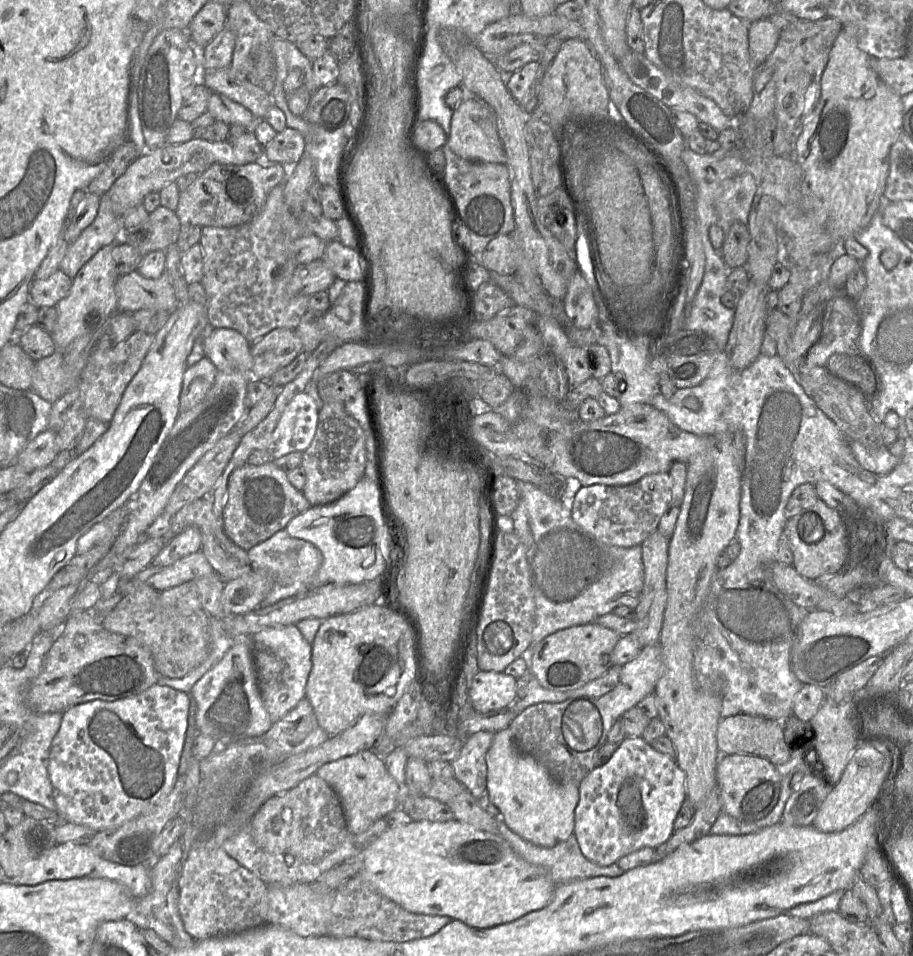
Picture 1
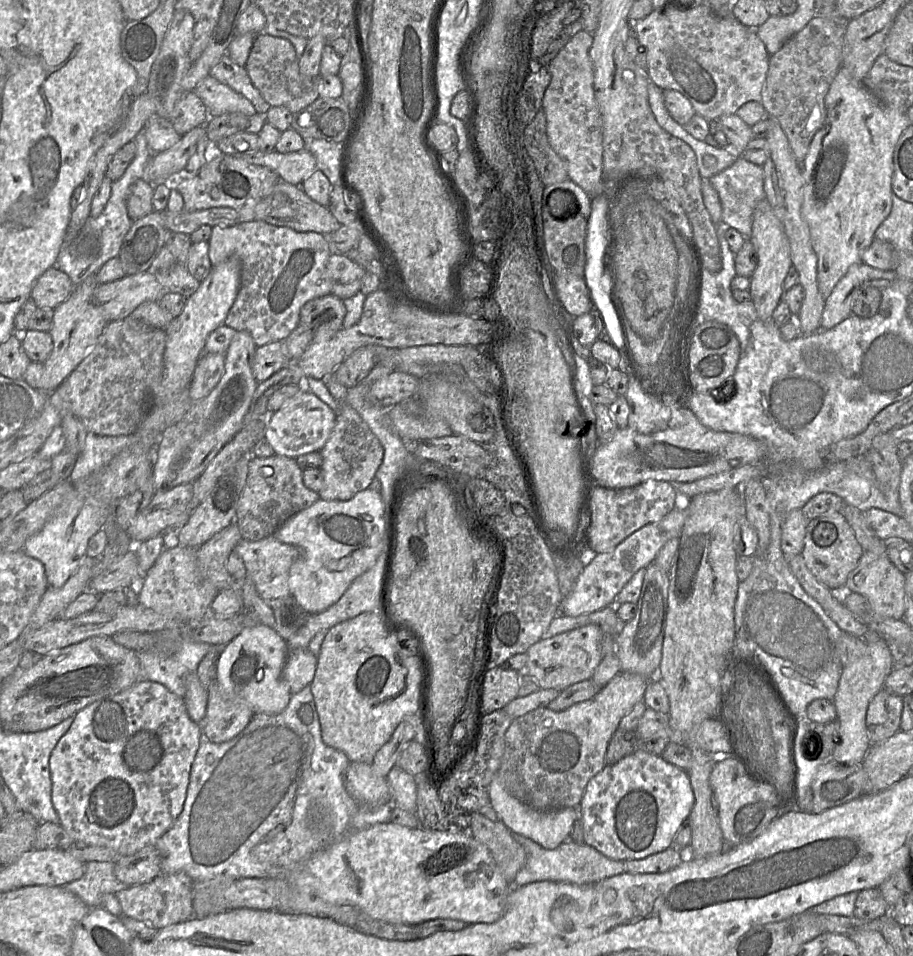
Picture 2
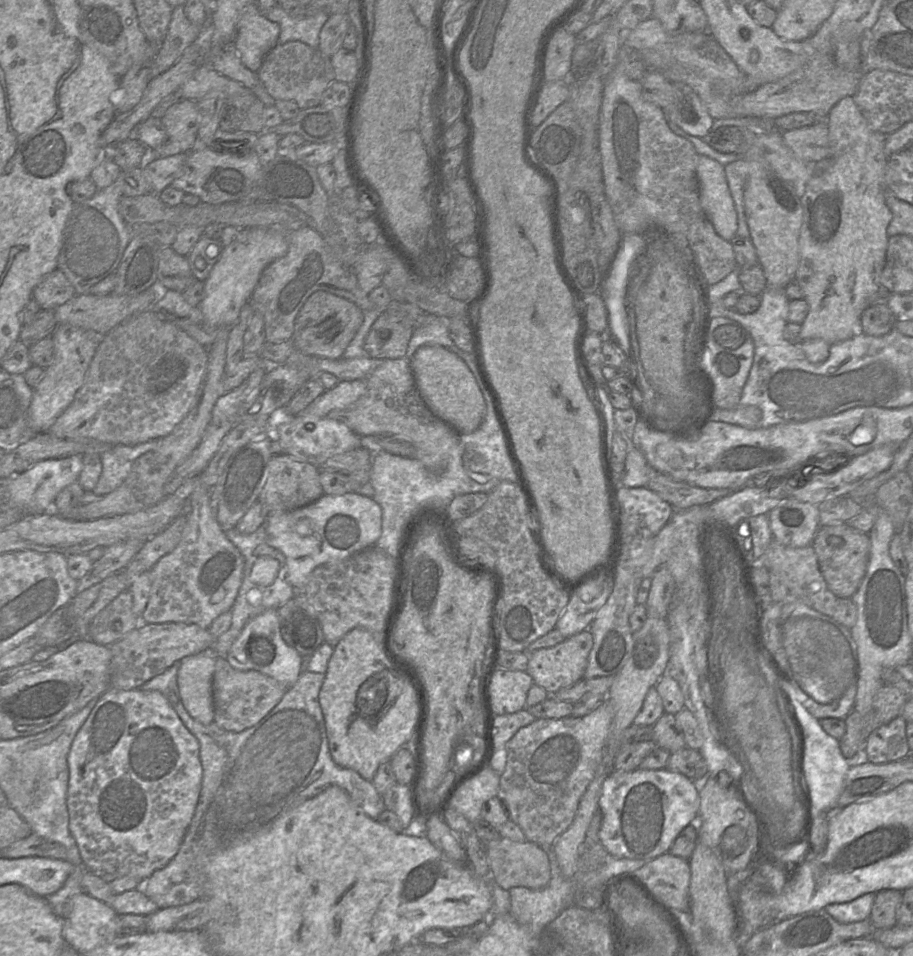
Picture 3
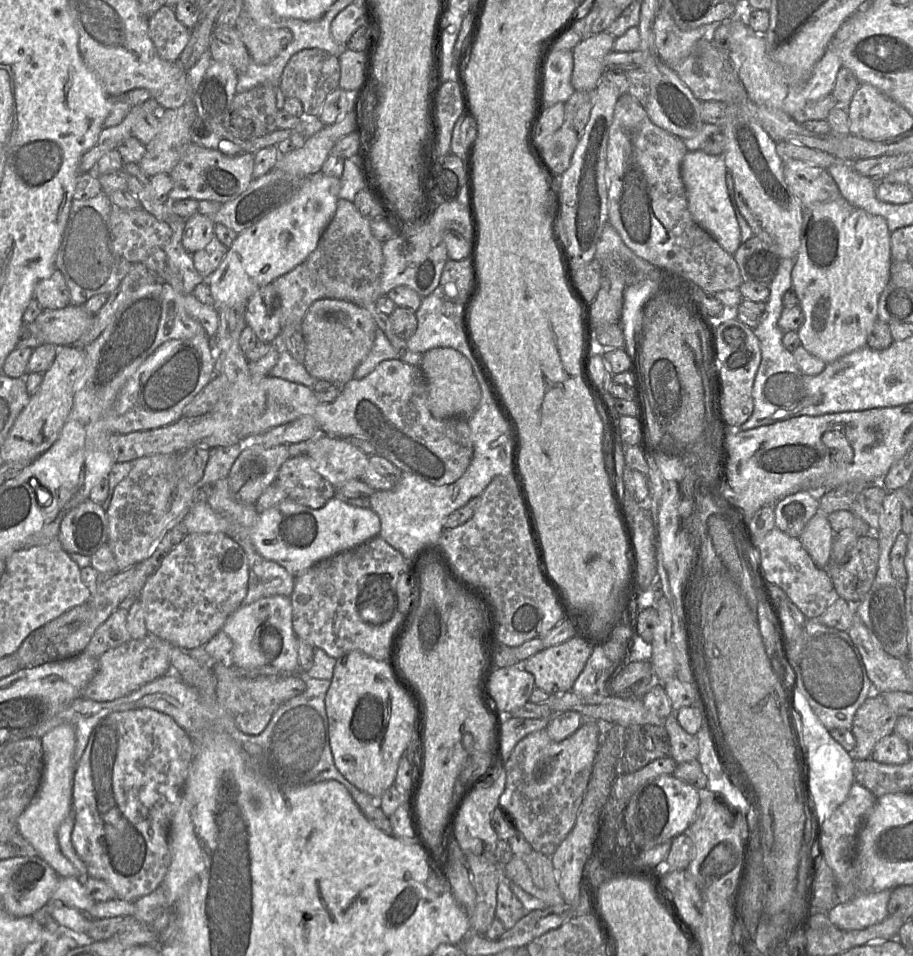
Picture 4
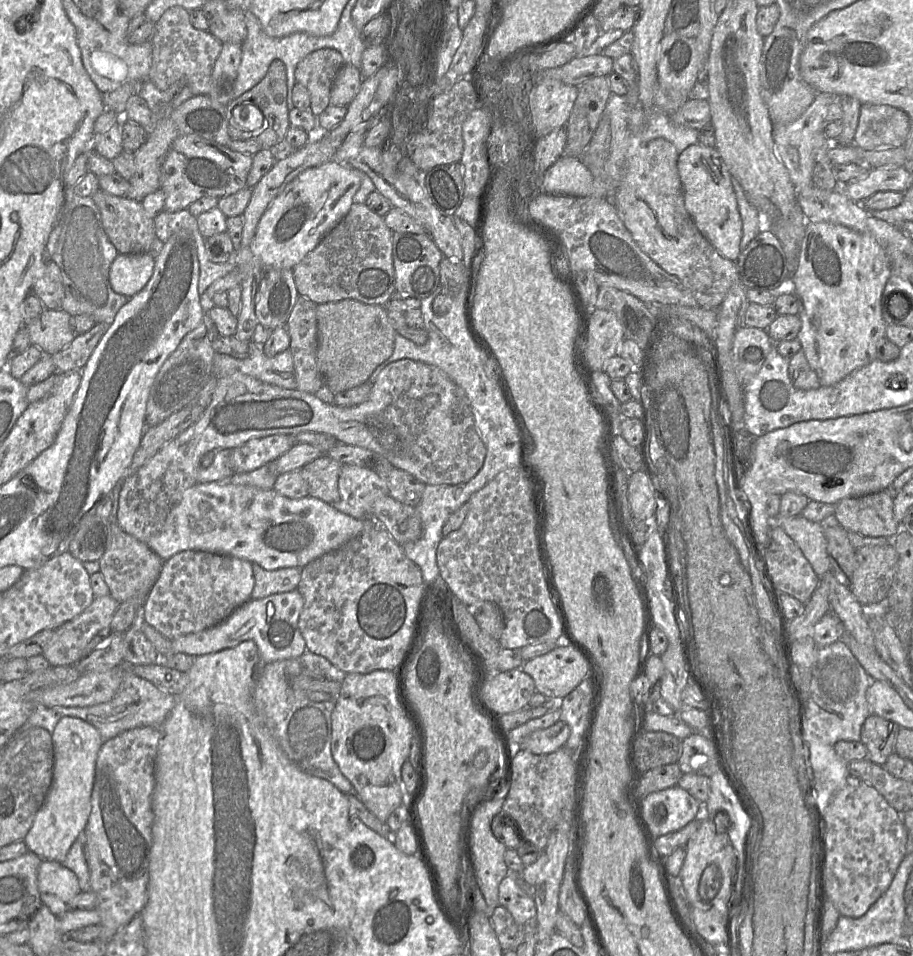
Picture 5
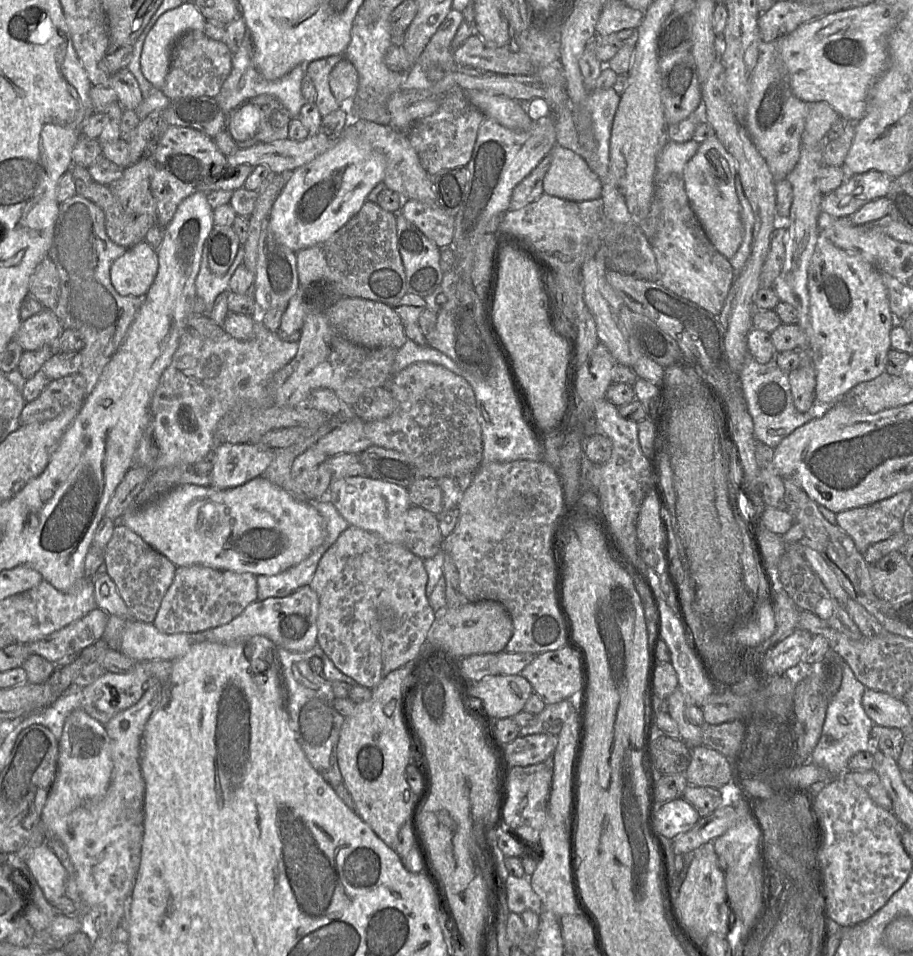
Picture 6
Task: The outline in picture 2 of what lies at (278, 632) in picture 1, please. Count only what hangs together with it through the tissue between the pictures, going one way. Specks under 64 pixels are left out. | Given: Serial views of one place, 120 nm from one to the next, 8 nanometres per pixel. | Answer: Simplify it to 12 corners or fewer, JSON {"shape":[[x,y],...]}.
{"shape":[[290,649],[282,680],[292,695],[309,685],[317,658]]}

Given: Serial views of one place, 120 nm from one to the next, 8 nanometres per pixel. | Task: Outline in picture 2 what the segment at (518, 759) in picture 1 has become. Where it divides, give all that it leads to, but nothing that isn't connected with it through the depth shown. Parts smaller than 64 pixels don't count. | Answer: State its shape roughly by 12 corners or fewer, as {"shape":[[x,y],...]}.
{"shape":[[499,771],[487,788],[510,831],[545,849],[571,839],[579,807],[535,809]]}

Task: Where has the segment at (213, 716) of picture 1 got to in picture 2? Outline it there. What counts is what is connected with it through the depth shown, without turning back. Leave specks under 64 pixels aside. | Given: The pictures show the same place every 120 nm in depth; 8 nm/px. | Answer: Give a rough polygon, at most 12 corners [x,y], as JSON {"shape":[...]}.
{"shape":[[268,626],[225,645],[216,680],[254,714],[282,712],[290,647]]}

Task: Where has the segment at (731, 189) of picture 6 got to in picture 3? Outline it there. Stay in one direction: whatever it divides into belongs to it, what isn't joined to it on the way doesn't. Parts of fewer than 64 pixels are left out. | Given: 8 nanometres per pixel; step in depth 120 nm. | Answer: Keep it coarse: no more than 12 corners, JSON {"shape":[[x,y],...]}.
{"shape":[[696,156],[701,207],[730,242],[737,215],[724,166]]}

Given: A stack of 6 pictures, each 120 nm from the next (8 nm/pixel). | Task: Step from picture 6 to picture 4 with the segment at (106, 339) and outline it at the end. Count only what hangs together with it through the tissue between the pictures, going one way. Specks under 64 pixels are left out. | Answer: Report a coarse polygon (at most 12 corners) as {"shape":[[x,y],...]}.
{"shape":[[102,192],[73,200],[57,251],[70,304],[120,284]]}

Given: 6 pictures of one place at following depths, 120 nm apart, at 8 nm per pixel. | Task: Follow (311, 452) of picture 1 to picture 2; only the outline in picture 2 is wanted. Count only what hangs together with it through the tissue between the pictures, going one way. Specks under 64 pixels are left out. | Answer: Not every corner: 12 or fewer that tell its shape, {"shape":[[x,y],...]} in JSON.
{"shape":[[330,376],[335,426],[319,451],[323,500],[368,488],[383,448]]}

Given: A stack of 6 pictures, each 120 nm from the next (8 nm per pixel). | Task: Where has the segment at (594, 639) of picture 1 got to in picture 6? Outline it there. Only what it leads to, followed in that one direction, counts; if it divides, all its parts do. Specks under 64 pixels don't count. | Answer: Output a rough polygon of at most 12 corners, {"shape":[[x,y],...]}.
{"shape":[[579,654],[536,655],[519,675],[546,705],[574,699]]}

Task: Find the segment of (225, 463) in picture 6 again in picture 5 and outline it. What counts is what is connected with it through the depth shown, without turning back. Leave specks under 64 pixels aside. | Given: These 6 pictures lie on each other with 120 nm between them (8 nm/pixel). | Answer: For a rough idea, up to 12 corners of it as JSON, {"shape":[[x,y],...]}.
{"shape":[[286,434],[251,439],[231,449],[233,474],[276,460],[295,444]]}

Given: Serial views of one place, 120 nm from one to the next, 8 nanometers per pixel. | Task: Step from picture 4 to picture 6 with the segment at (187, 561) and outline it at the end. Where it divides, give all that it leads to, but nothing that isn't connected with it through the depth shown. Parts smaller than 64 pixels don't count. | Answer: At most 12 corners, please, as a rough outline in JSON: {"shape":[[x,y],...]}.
{"shape":[[177,567],[153,625],[167,634],[229,623],[256,576]]}

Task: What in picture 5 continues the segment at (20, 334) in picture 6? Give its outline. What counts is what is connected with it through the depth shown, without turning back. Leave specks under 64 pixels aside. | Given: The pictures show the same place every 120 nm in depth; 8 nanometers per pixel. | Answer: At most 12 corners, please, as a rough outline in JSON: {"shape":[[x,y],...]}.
{"shape":[[44,309],[25,325],[31,344],[53,355],[76,337],[72,316]]}

